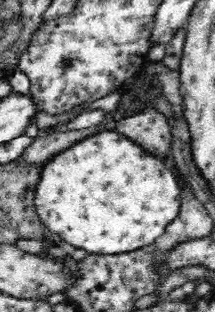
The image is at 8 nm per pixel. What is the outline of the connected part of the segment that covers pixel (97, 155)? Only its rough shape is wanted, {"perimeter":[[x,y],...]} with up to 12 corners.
{"perimeter":[[118,132],[45,162],[34,206],[78,254],[148,246],[176,176]]}

